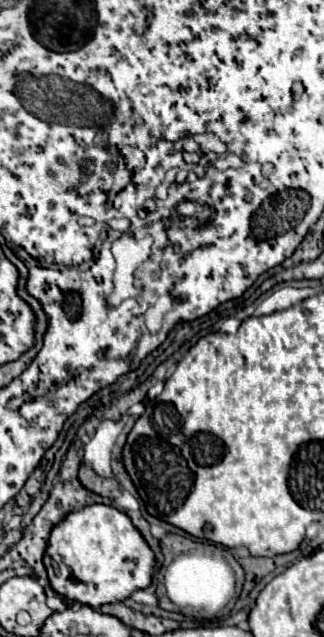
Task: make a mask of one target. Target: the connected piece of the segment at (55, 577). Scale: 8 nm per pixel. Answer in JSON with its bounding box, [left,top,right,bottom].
[43,505,155,609]

